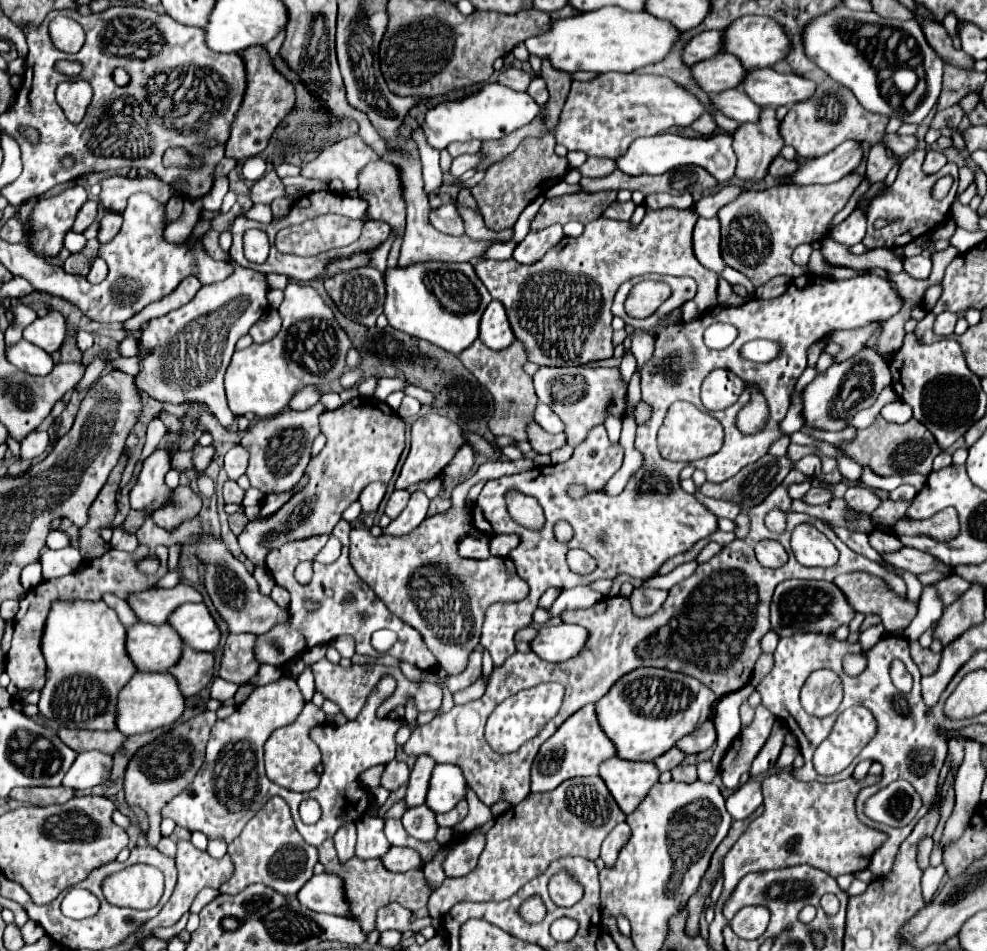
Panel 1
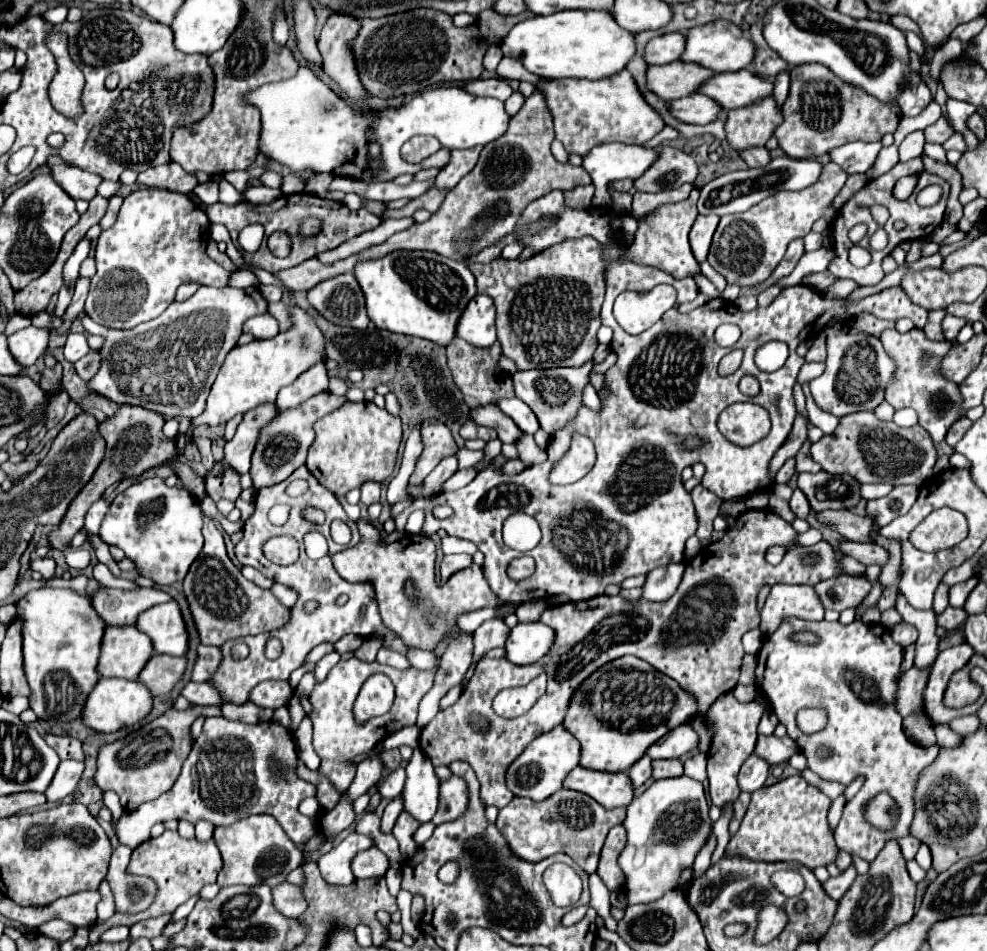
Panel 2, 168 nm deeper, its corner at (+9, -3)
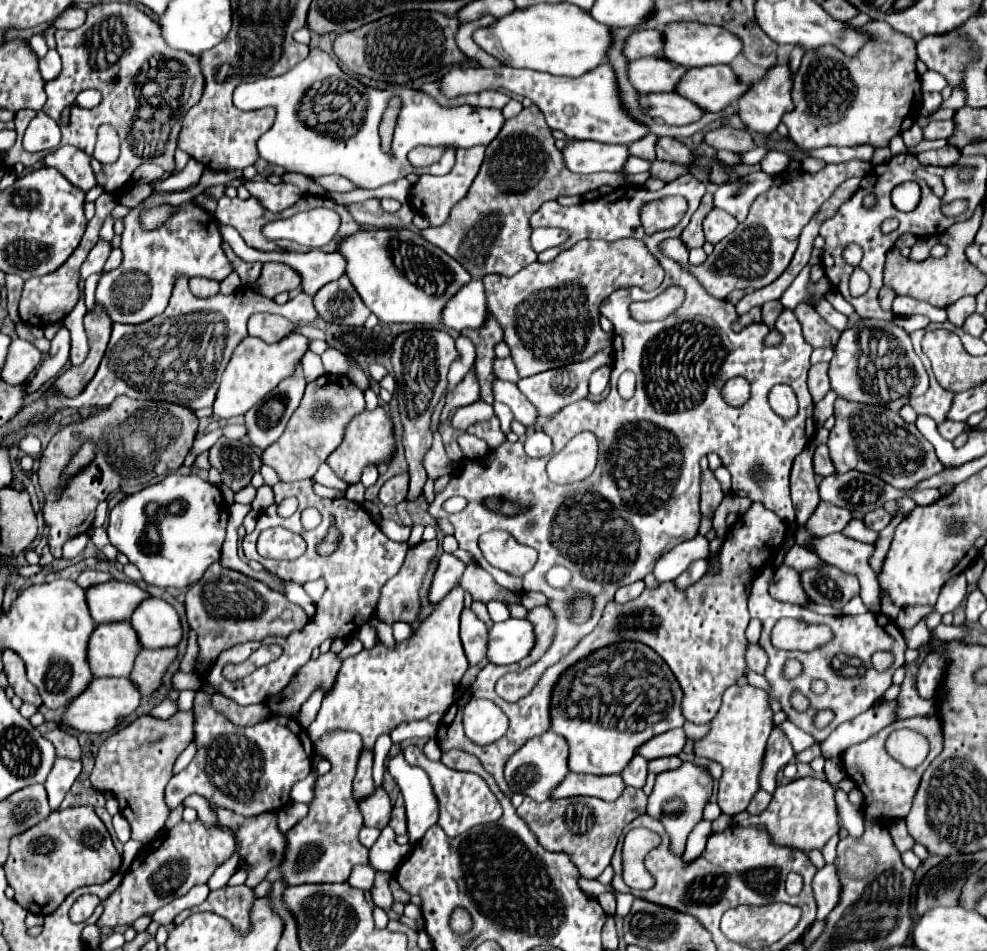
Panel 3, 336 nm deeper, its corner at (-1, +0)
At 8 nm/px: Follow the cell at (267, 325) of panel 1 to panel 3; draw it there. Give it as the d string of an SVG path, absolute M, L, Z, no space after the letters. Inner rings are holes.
M257 313L249 319L249 335L259 337L265 343L277 343L285 335L289 335L293 329L295 329L295 325L281 315Z

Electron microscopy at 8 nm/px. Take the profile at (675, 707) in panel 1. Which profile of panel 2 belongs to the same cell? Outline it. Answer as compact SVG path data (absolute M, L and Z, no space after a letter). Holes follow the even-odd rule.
M623 656L605 664L605 668L599 668L581 684L563 724L581 742L581 766L621 772L629 770L651 744L695 716L697 698L691 692L685 692L651 664L635 656Z

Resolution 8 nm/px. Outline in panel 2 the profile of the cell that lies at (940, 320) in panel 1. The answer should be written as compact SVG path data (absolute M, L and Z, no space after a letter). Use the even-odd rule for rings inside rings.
M947 314L947 316L943 318L943 324L941 324L941 326L943 326L943 334L945 334L945 338L947 338L947 340L955 340L955 336L959 334L959 330L961 330L965 324L967 324L967 320Z

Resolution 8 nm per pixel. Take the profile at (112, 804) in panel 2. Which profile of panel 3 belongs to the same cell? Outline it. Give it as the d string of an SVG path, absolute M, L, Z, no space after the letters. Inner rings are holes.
M117 813L117 815L113 816L113 829L117 839L119 839L121 843L127 843L127 841L129 841L131 827L129 827L129 823L125 821L125 817L123 817L121 813Z

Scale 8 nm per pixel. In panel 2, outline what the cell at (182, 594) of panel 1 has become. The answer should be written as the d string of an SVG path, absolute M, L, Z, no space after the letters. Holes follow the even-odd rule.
M99 588L93 594L93 608L99 612L101 618L105 618L109 626L125 626L137 624L141 612L169 600L173 600L173 596L157 588L137 588L137 590Z

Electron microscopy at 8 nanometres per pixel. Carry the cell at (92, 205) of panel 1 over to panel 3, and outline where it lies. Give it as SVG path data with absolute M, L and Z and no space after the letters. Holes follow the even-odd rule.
M103 193L99 195L99 199L95 201L95 217L89 221L87 225L87 231L83 235L83 241L79 245L79 249L75 249L75 253L51 275L43 275L43 277L33 277L29 281L25 281L25 287L23 287L23 295L21 295L21 301L19 301L19 317L23 323L27 325L35 325L35 327L41 327L41 319L43 319L43 327L49 325L49 323L55 323L55 321L61 321L63 317L67 317L67 313L71 313L71 309L77 305L79 301L79 289L77 289L77 281L79 281L79 269L83 265L83 261L87 259L89 251L95 247L97 239L99 239L99 229L105 221L105 217L113 211L113 207L117 205L119 197L115 195L109 195L109 193Z

